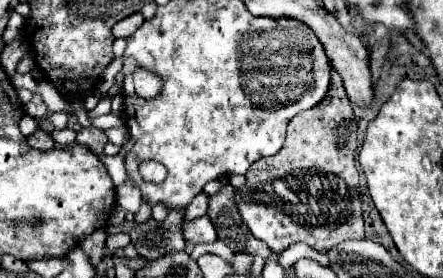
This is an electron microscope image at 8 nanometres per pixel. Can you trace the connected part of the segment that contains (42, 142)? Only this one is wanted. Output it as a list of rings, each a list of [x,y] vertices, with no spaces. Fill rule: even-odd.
[[[34,131],[30,137],[28,137],[28,143],[30,143],[30,147],[34,147],[34,149],[40,149],[40,151],[50,151],[50,149],[54,149],[56,147],[56,143],[54,143],[54,139],[48,135],[48,133],[44,133],[44,131]]]

